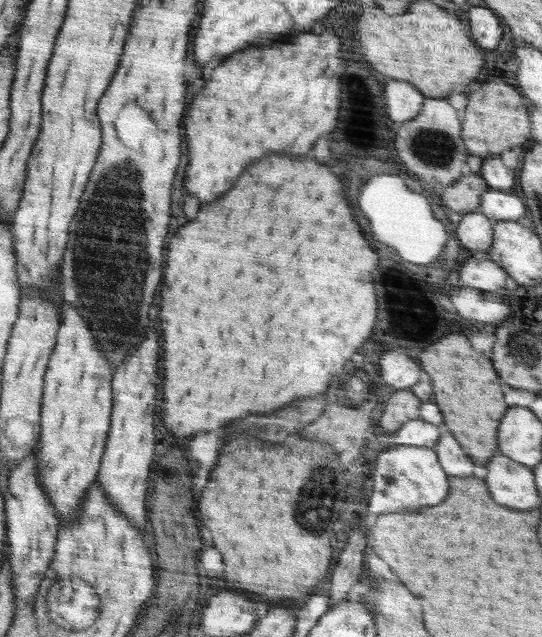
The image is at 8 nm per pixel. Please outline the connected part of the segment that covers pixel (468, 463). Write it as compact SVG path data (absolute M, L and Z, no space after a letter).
M452 434L439 438L438 445L433 447L438 453L439 463L448 475L462 477L462 475L472 475L476 463L461 448Z

